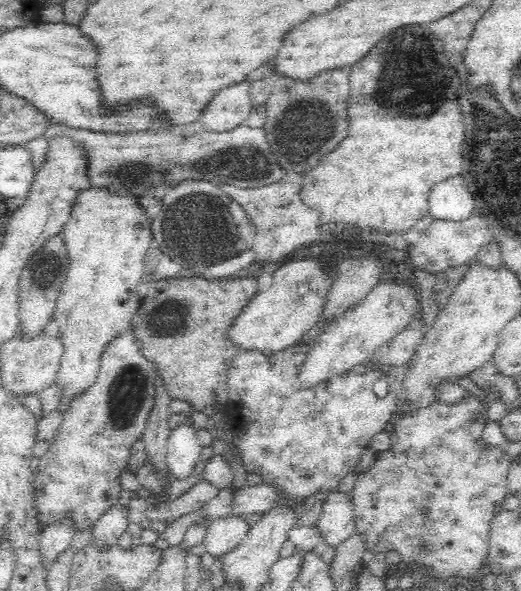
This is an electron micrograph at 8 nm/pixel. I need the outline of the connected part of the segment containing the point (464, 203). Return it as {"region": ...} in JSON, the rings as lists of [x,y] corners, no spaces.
{"region":[[[462,176],[435,183],[429,193],[429,213],[434,221],[458,222],[472,215],[474,196]]]}

